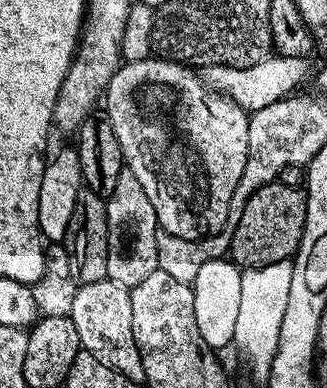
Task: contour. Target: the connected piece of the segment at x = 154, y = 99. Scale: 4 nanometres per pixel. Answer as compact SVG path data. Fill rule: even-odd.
M149 57L133 63L125 62L108 82L106 103L107 99L106 117L110 121L110 125L114 125L114 134L118 137L118 145L122 145L124 166L134 173L134 177L138 177L142 189L146 189L146 197L150 197L150 205L154 205L159 230L189 241L206 239L210 235L217 235L219 231L223 231L228 220L228 210L230 209L230 201L234 197L234 189L238 189L238 181L242 181L242 169L246 169L246 161L248 160L249 112L235 104L232 98L209 90L207 84L193 68L182 63L173 63L171 59L163 57Z

